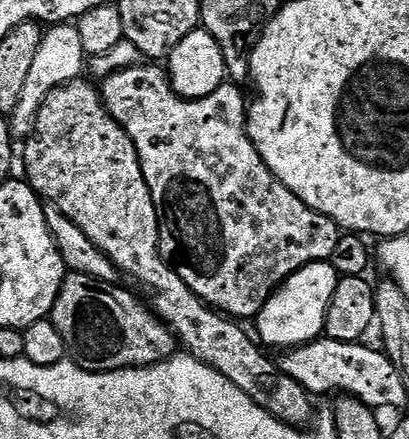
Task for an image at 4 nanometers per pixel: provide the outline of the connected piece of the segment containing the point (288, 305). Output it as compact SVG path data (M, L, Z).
M317 261L300 267L300 271L293 273L275 289L268 303L264 303L264 307L258 313L257 340L263 346L271 350L278 349L277 351L297 349L300 345L319 340L326 332L328 303L332 303L339 276L329 261Z

